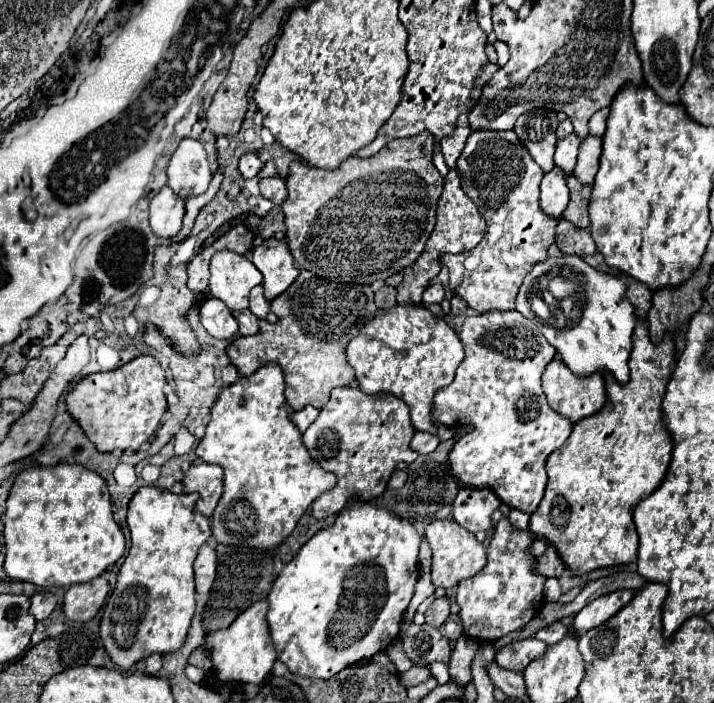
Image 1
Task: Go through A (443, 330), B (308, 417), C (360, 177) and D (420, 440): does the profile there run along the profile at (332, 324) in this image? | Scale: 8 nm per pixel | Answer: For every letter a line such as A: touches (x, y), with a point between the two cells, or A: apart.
A: touches (348, 343)
B: touches (307, 405)
C: touches (333, 280)
D: apart

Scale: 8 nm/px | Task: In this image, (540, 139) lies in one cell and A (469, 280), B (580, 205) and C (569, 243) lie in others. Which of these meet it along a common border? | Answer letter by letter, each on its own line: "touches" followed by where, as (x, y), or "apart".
A: touches (528, 151)
B: apart
C: apart

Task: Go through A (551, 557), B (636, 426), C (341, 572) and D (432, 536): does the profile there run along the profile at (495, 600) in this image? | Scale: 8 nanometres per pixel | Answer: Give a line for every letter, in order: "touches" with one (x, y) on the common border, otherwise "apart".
A: touches (539, 572)
B: touches (533, 533)
C: apart
D: touches (478, 571)

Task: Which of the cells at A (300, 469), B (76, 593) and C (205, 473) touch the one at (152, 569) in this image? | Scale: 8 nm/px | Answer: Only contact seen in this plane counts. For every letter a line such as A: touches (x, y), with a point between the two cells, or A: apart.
A: touches (211, 527)
B: touches (105, 600)
C: touches (196, 503)

